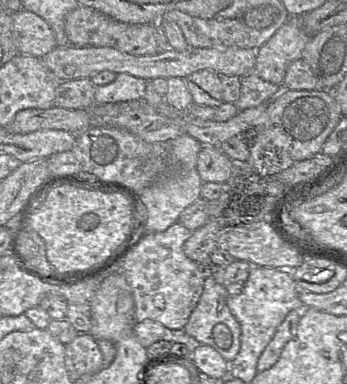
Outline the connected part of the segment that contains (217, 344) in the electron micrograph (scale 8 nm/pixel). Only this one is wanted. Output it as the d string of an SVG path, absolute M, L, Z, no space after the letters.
M211 264L201 266L203 266L205 272L203 291L196 307L189 316L188 322L184 326L184 331L201 344L211 346L228 363L231 363L240 350L241 327L227 306L229 294L226 287L216 283L211 274Z

